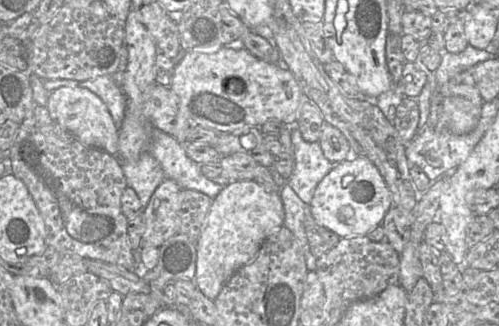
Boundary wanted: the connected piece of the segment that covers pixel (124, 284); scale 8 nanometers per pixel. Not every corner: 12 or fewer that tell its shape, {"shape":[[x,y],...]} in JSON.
{"shape":[[88,260],[89,272],[122,295],[149,293],[150,285],[134,271]]}

